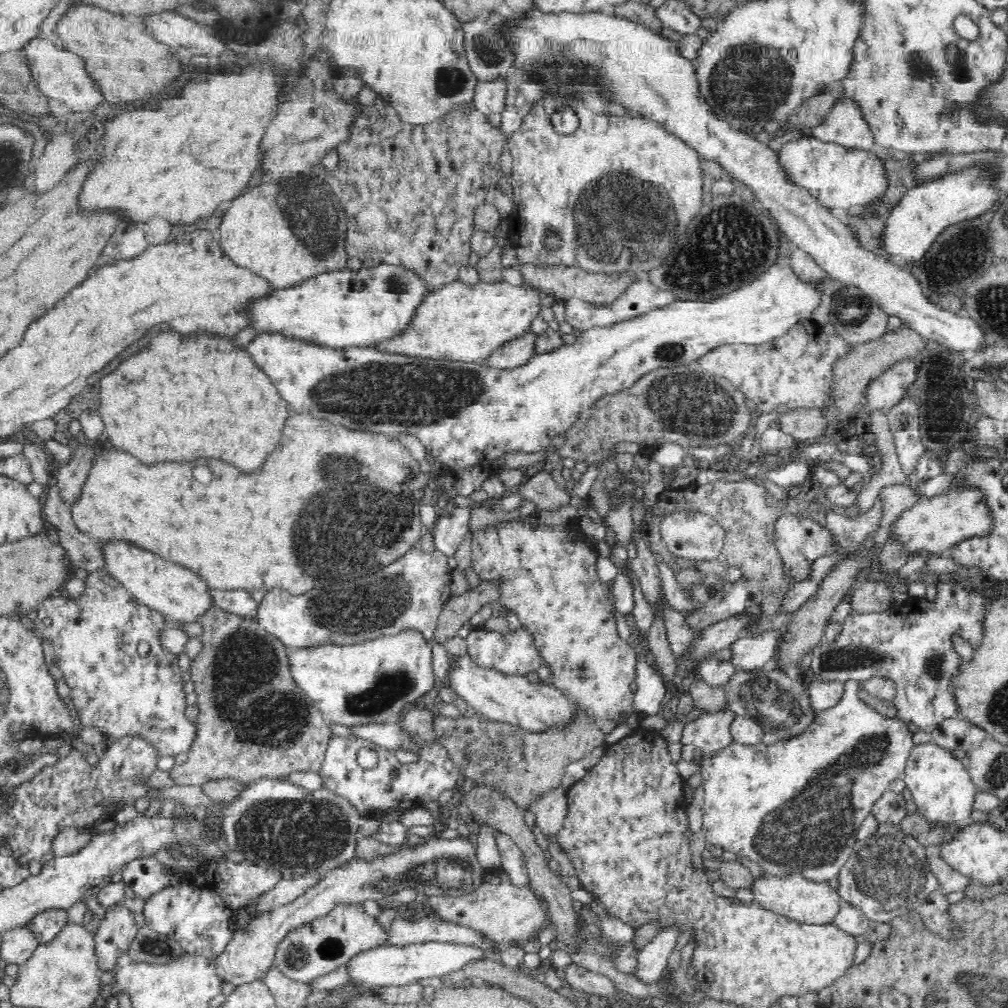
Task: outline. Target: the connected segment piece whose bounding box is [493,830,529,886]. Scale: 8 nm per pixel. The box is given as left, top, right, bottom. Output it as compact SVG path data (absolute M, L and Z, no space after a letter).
M496 830L493 837L501 856L501 869L512 879L514 885L528 886L527 864L521 848L510 835L502 831Z

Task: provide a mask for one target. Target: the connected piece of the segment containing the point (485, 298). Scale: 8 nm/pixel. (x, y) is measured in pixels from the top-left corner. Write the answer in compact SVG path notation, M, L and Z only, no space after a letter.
M500 280L472 285L455 281L432 290L426 296L406 332L375 346L404 355L485 362L494 350L530 330L532 322L542 312L542 296L540 290L527 283L514 286L506 280Z

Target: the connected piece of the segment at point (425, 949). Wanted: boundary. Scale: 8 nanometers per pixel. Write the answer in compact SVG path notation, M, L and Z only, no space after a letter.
M432 941L425 943L406 943L405 945L374 946L358 952L348 962L351 975L351 985L361 986L370 990L384 986L404 986L415 983L416 980L431 977L441 977L451 972L461 970L470 960L486 959L486 950L478 945L466 943L449 943Z

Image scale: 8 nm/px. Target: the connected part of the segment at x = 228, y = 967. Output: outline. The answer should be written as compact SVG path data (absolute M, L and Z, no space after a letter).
M432 835L427 836L420 842L420 846L416 848L402 847L398 852L390 855L376 855L369 859L352 858L347 863L341 864L339 867L325 871L321 879L308 887L300 896L291 900L286 906L278 907L276 910L263 913L258 917L252 917L252 920L242 928L234 917L231 923L231 937L224 947L222 954L218 956L217 962L218 975L223 983L231 983L235 987L240 984L248 984L258 978L262 978L274 967L276 952L278 946L286 940L286 936L296 928L302 928L306 924L312 924L318 918L326 918L330 912L334 911L336 906L340 904L364 904L366 900L382 900L388 899L396 892L402 892L406 888L420 888L425 890L432 896L468 896L470 892L476 892L482 886L482 878L488 874L490 870L482 867L478 861L478 843L473 838L457 837L452 840L432 840Z

